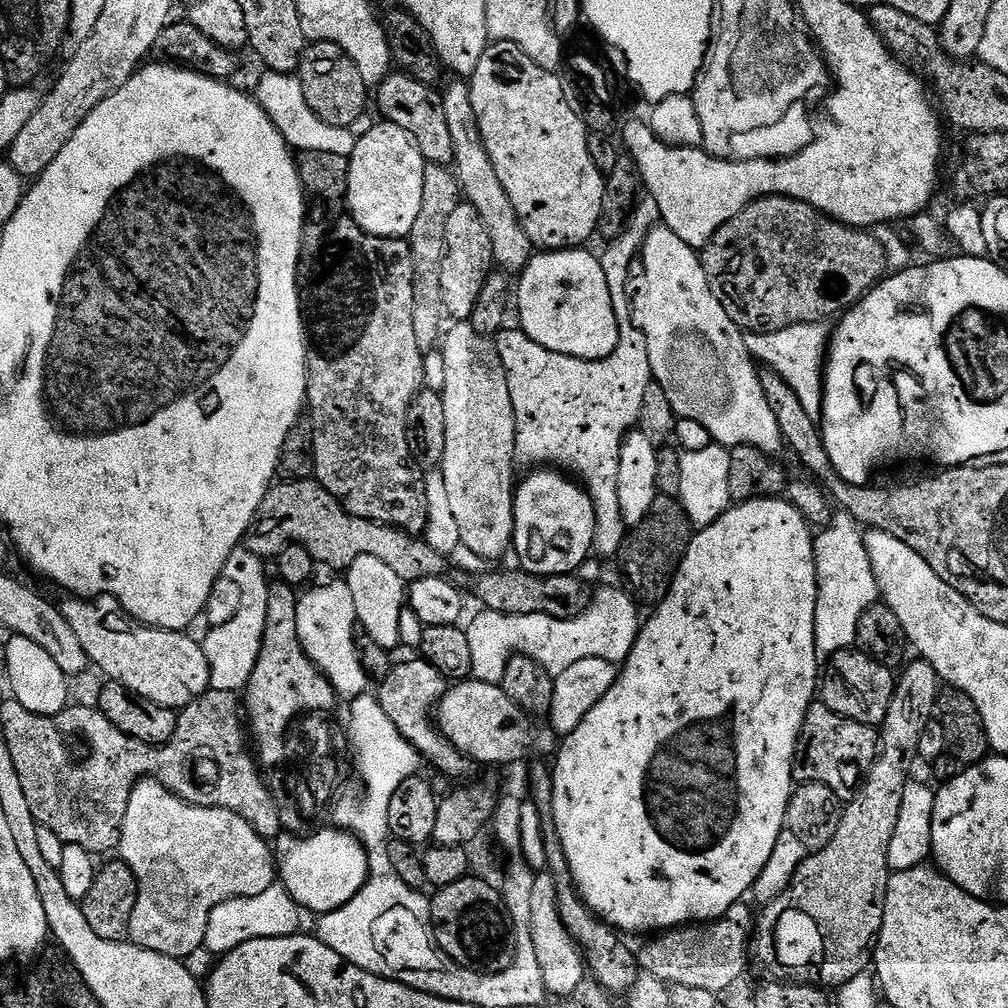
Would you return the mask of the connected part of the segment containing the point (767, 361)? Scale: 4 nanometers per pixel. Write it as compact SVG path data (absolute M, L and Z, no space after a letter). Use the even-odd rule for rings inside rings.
M827 323L795 324L777 332L758 332L747 337L748 349L761 365L777 372L786 382L790 382L790 390L798 394L802 407L810 418L819 421L824 410L824 365L830 343L830 328Z

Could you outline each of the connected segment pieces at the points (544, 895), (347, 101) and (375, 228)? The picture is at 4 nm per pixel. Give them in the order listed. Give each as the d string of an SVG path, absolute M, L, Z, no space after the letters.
M547 870L537 875L534 890L530 894L530 930L534 938L538 966L542 969L542 978L546 978L549 997L570 998L578 982L586 979L585 953L563 925L559 916L554 878Z
M317 40L309 43L300 59L298 75L310 110L330 126L352 128L363 118L368 104L370 108L370 85L362 78L358 66L354 66L354 58L334 42Z
M385 120L379 123L368 132L361 133L355 150L349 157L350 178L346 208L356 225L370 234L407 238L414 230L414 222L418 222L418 210L422 210L422 181L425 178L426 161L408 131Z

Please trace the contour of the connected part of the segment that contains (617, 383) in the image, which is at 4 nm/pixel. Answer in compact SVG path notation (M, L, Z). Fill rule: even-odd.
M617 307L616 317L620 327L620 341L616 349L601 360L583 360L546 350L546 346L538 346L538 342L531 340L516 326L509 327L495 337L496 349L502 358L502 366L506 366L506 378L510 382L510 402L514 402L517 465L524 470L551 466L578 478L584 491L594 502L596 533L592 552L612 558L619 557L626 535L622 506L618 506L620 451L624 445L624 437L639 425L642 398L646 398L646 390L654 382L646 334L642 334L636 321L632 319L632 308Z

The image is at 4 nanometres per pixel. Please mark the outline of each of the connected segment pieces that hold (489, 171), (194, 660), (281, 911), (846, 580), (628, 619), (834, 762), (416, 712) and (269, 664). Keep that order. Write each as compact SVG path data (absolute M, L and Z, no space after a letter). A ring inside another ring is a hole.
M456 82L448 89L443 89L442 99L446 110L446 126L450 126L450 138L454 141L454 158L452 164L456 181L460 183L461 193L482 217L489 231L493 263L503 272L519 275L534 255L529 235L521 225L514 210L510 196L502 187L498 174L494 170L494 162L490 162L490 154L486 154L486 142L482 140L482 130L478 124L478 114L474 112L474 102L470 100L468 84Z
M107 594L95 598L68 598L65 604L59 605L60 613L70 622L70 630L82 642L86 650L89 665L101 668L108 680L126 686L134 694L142 694L142 698L150 698L150 702L158 702L158 706L183 710L187 704L194 702L203 692L212 688L210 682L210 662L206 662L206 654L199 639L188 636L187 631L171 632L165 628L132 626L136 628L116 628L116 620L125 619L126 613L120 603Z
M279 882L272 884L270 890L262 890L262 894L224 900L218 906L214 906L210 914L210 922L206 922L204 947L194 950L194 954L184 957L182 962L195 980L207 981L217 962L217 957L212 956L212 952L223 954L242 946L242 942L250 942L254 938L295 936L301 931L300 916L302 917L300 905L294 902L292 895Z
M836 514L832 523L821 527L815 533L812 541L814 558L816 559L816 581L818 582L818 602L816 603L816 617L814 618L814 642L816 654L820 658L830 658L834 653L855 645L858 634L858 622L862 614L872 604L877 603L880 596L880 587L876 581L874 570L870 566L870 554L864 545L864 532L854 526L847 515Z
M600 588L597 592L595 589L587 610L565 620L556 620L546 614L507 616L501 612L484 611L467 631L472 676L487 684L500 684L507 663L517 654L536 660L553 678L574 666L574 662L582 662L582 658L606 658L606 662L623 665L630 650L634 650L642 615L637 601L621 588Z
M813 702L806 710L806 718L800 727L800 737L796 743L796 759L792 762L792 779L797 785L825 784L834 790L841 801L847 802L856 794L856 789L864 783L876 754L880 750L880 733L873 725L854 722L834 714L822 702Z
M423 658L408 660L405 664L397 663L392 669L392 673L385 680L379 681L378 697L382 709L386 712L390 721L401 732L402 737L414 750L421 753L423 759L433 764L438 771L450 779L452 782L460 782L465 779L471 768L474 768L473 761L463 756L445 736L439 732L437 725L434 723L434 709L439 705L445 692L448 691L450 684L445 680L444 675L434 666L430 666Z
M283 582L269 583L262 650L258 654L254 674L250 674L246 689L246 720L254 737L254 752L259 763L268 770L276 768L272 760L280 762L280 728L288 724L288 716L292 716L292 712L300 712L300 708L335 709L338 704L332 684L308 657L300 641L299 605L300 596L293 585Z

